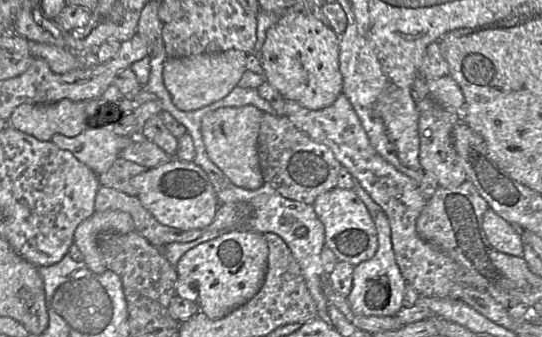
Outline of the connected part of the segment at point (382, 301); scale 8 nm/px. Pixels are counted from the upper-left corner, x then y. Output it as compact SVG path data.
M356 182L354 191L367 206L376 226L378 248L374 257L354 267L352 289L346 300L350 309L356 315L392 317L404 307L404 296L407 289L396 263L391 243L391 230L388 219L382 208L376 204L370 195Z

